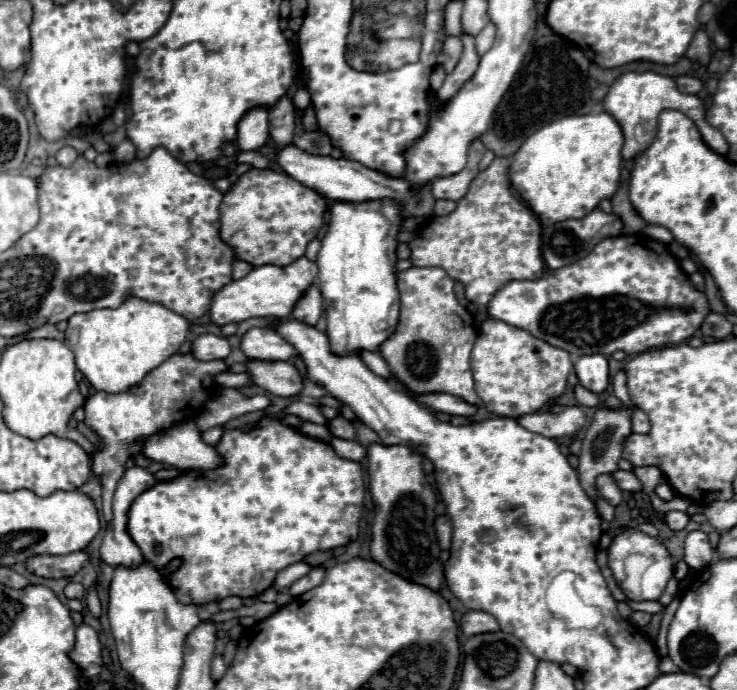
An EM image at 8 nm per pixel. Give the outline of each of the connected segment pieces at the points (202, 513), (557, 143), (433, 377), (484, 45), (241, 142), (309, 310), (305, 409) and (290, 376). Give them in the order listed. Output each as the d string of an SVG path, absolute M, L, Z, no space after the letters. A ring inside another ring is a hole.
M264 416L250 430L226 430L214 448L216 448L218 456L222 458L222 464L218 468L214 468L210 472L188 470L188 472L182 472L180 476L176 476L172 480L156 482L148 490L144 490L132 502L132 506L128 510L128 534L134 540L134 544L142 550L146 562L150 562L156 570L164 570L172 560L176 560L176 558L180 560L180 566L176 570L170 570L166 574L166 580L182 604L212 604L212 602L218 602L226 596L240 596L240 598L260 596L264 590L268 590L272 586L276 574L280 570L284 570L286 566L304 560L304 556L308 556L312 552L330 550L336 546L346 546L358 538L360 518L362 518L362 508L364 508L364 472L362 472L362 466L358 462L338 456L330 444L314 440L314 438L302 434L300 430L282 424L280 420L276 420L272 416ZM154 544L160 544L160 554L154 552Z
M608 112L596 114L572 114L568 118L560 118L532 134L524 146L514 154L510 164L510 182L512 188L520 194L520 198L528 204L528 208L538 216L542 226L552 226L556 222L564 222L568 218L584 218L598 208L600 200L608 200L616 194L620 186L620 168L622 168L622 146L624 134L620 124Z
M412 266L396 274L396 284L400 290L400 320L394 332L380 344L380 356L390 364L396 378L414 392L448 392L462 396L466 402L480 404L470 370L476 330L468 328L472 316L458 304L454 280L442 268ZM442 348L446 352L438 352Z
M490 22L490 24L476 36L476 48L478 48L478 52L480 52L480 54L486 54L486 52L492 48L494 40L496 40L496 26Z
M252 108L244 114L237 129L237 146L242 150L258 150L268 140L268 110Z
M312 284L312 286L302 294L302 298L296 302L296 306L294 306L294 310L292 310L290 316L292 316L294 320L300 320L300 322L304 322L304 324L314 326L314 324L318 322L320 314L322 314L322 306L324 306L322 292L320 292L318 286Z
M302 400L292 402L292 404L286 408L286 412L300 416L300 420L304 420L304 422L314 422L314 424L322 424L322 426L328 424L326 416L324 416L314 404L308 404L308 402L302 402Z
M248 362L248 374L252 376L254 384L284 398L298 396L302 392L304 380L296 366L290 362Z

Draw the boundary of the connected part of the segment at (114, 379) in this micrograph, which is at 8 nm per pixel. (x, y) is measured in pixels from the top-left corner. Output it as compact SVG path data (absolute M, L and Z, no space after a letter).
M128 298L118 308L74 314L66 328L66 346L74 352L76 368L98 392L128 392L148 372L176 354L188 336L188 320L162 304Z

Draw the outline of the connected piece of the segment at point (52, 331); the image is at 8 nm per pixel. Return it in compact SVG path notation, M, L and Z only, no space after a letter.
M44 324L42 328L32 330L26 338L58 338L58 340L64 340L64 332L60 332L54 324Z

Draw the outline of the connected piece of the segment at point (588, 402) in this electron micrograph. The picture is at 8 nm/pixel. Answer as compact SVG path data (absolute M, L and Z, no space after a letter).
M576 386L576 388L574 388L574 396L576 396L576 402L578 402L580 406L588 406L588 408L598 406L598 402L600 402L600 398L598 398L596 394L592 394L590 390L584 390L582 386Z

